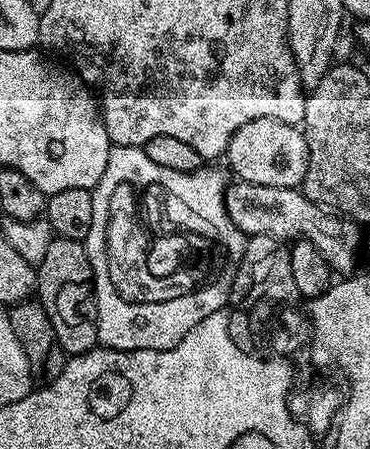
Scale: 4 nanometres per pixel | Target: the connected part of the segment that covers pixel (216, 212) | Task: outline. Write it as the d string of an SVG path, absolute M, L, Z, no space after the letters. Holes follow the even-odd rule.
M113 145L109 150L107 159L107 171L103 171L103 179L92 189L93 210L91 211L91 231L87 239L83 242L89 262L93 268L93 294L97 297L97 339L104 348L117 349L118 351L139 351L140 349L170 349L175 347L207 315L215 311L225 309L230 304L233 292L233 276L237 270L237 265L241 262L247 234L239 231L235 223L225 210L225 191L227 180L225 181L226 170L208 169L202 167L196 169L194 173L184 173L183 171L170 171L167 167L159 167L152 159L147 159L144 148L136 145ZM119 181L153 181L153 183L163 183L167 189L171 189L177 197L181 197L189 209L193 209L193 217L199 223L199 227L205 233L211 233L219 247L225 247L225 259L227 267L217 281L215 273L207 273L207 291L177 299L175 303L167 305L125 305L121 299L115 297L115 291L111 289L111 283L107 281L107 267L105 267L105 251L103 251L103 229L105 229L105 215L107 215L107 199L113 191L113 185Z

